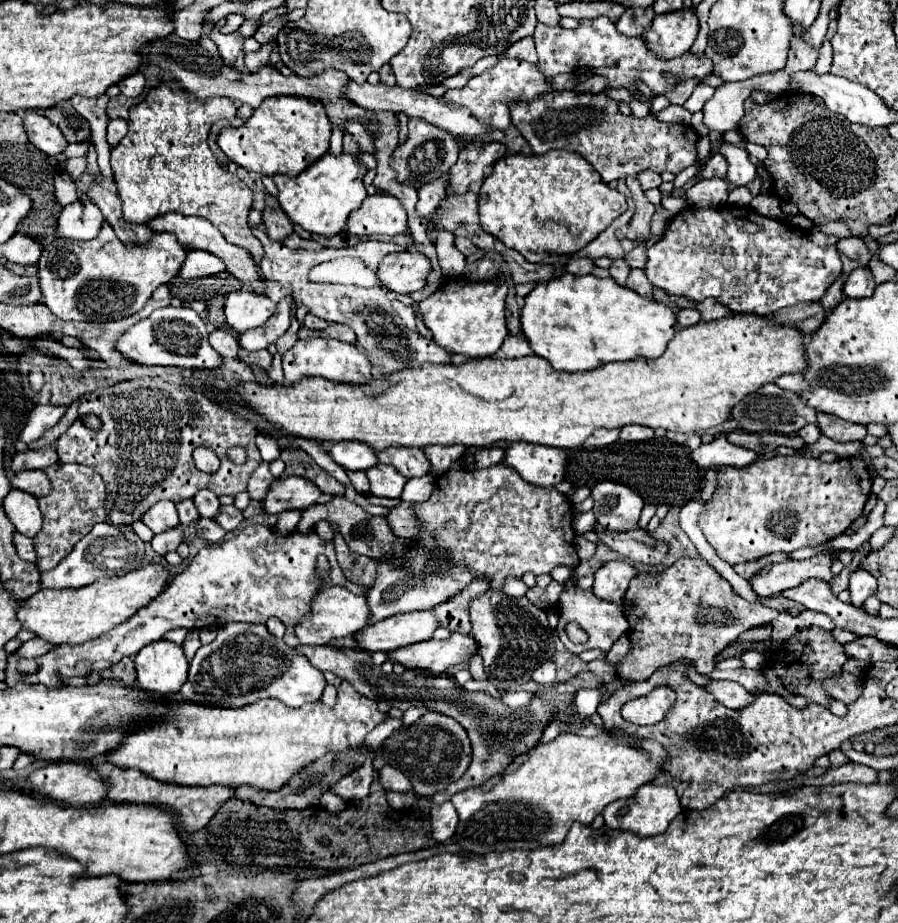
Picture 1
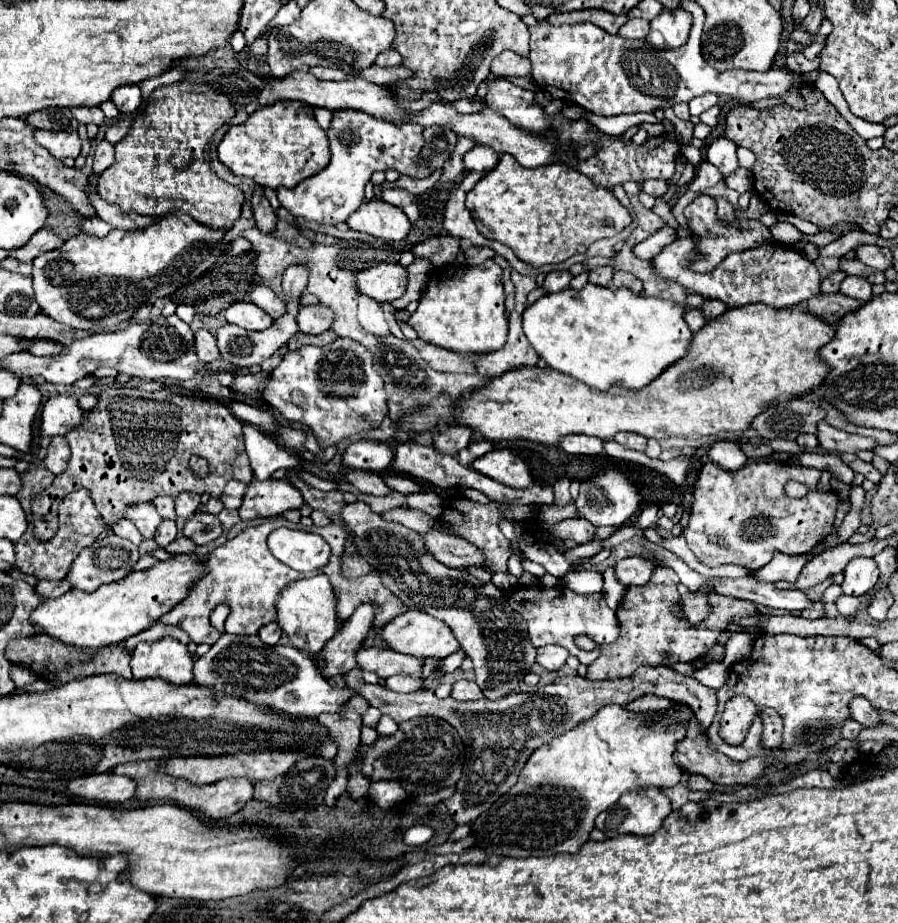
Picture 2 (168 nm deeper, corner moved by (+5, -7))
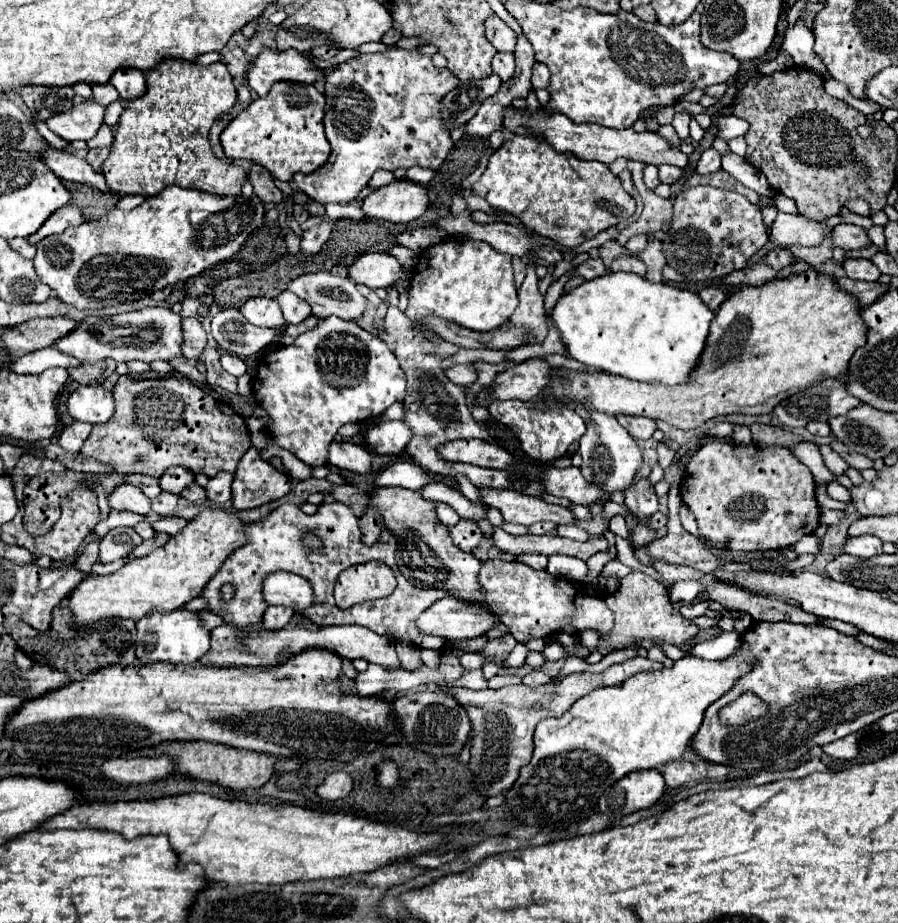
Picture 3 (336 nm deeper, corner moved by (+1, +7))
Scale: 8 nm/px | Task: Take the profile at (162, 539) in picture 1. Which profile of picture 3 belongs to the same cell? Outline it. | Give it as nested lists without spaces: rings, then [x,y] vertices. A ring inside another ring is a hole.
[[[161,492],[155,500],[151,500],[151,508],[159,514],[159,516],[173,516],[175,506],[177,506],[179,496],[171,494],[171,492]]]

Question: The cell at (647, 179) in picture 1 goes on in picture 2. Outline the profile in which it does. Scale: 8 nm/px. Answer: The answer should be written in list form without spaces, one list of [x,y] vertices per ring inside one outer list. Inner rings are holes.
[[[647,180],[647,182],[643,182],[643,192],[647,192],[647,194],[651,194],[651,196],[663,196],[665,192],[667,192],[667,182],[665,180]]]

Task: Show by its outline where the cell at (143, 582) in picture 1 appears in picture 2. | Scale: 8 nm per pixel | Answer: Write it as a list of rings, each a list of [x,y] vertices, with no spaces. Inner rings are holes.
[[[193,552],[177,554],[165,562],[157,562],[147,570],[131,572],[123,580],[101,586],[95,592],[87,594],[81,590],[69,590],[55,600],[45,600],[31,612],[31,624],[39,626],[41,632],[49,634],[51,638],[77,648],[117,644],[129,636],[139,634],[141,630],[147,630],[153,620],[167,614],[187,596],[201,574],[205,574],[203,564]]]

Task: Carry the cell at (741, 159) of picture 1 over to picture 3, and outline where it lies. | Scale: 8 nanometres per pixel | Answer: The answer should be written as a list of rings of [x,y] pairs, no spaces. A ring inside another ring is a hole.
[[[723,114],[717,118],[717,128],[719,128],[719,136],[723,140],[731,140],[731,138],[745,134],[749,124],[747,124],[747,120],[737,118],[735,114]]]

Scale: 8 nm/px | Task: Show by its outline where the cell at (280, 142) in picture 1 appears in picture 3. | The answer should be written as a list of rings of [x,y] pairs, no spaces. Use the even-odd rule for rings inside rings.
[[[277,82],[263,98],[253,100],[221,132],[221,146],[227,158],[245,158],[261,164],[273,178],[291,182],[293,174],[309,174],[323,166],[331,154],[323,128],[325,98],[313,84]]]

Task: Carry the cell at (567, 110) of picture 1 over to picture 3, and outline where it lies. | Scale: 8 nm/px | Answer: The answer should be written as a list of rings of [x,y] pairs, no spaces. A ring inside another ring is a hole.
[[[497,52],[493,56],[493,72],[505,82],[513,76],[515,72],[515,60],[513,60],[513,54],[511,52]]]

